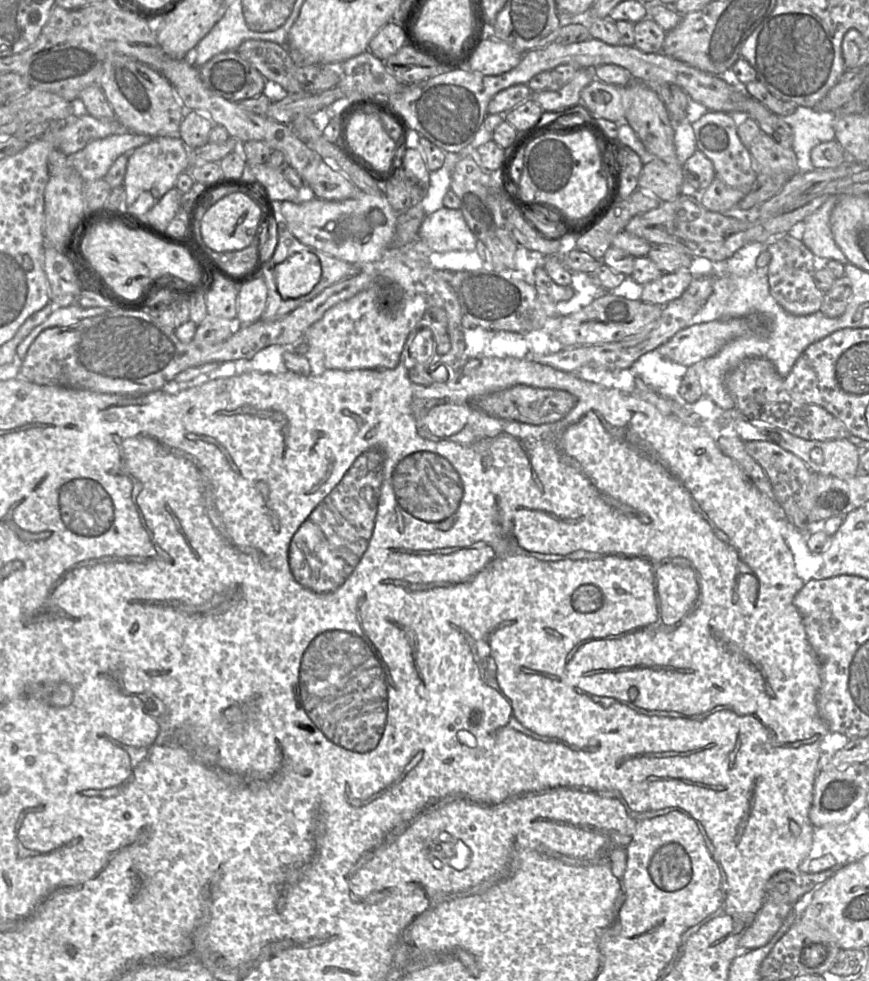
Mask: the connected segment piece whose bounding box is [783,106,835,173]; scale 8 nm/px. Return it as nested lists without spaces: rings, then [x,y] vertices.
[[[796,106],[793,114],[783,117],[793,131],[792,149],[796,154],[800,173],[814,169],[810,153],[815,146],[835,140],[834,113]]]

